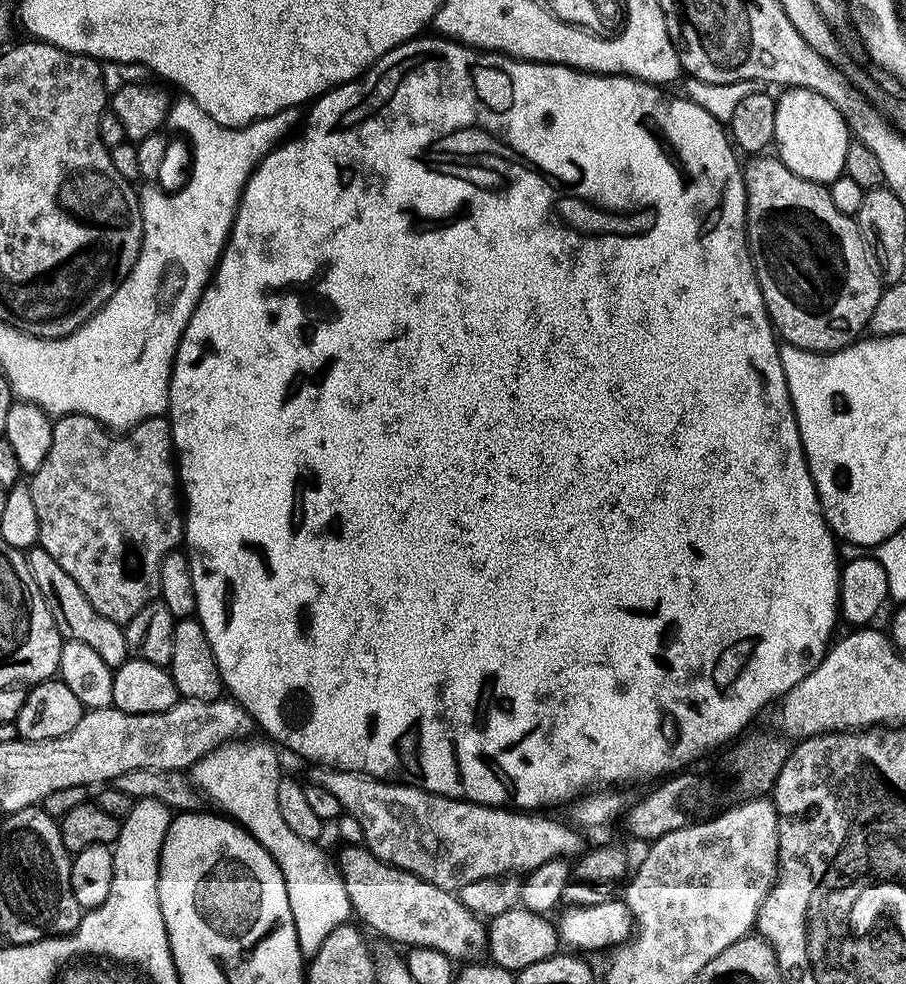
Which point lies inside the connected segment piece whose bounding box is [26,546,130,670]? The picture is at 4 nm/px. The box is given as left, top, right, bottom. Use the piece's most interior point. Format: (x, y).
(76, 620)

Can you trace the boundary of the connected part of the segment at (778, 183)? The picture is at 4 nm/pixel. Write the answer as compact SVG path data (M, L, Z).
M756 154L751 157L749 164L743 165L744 195L745 195L745 236L747 238L748 252L751 254L752 265L755 268L756 280L762 290L763 302L767 308L768 317L772 320L772 327L778 333L779 339L785 345L794 348L805 348L811 352L834 352L837 348L844 347L853 338L861 335L860 331L868 328L868 319L880 301L882 291L882 277L874 263L873 253L868 247L868 242L860 232L853 217L842 214L838 206L834 206L834 198L830 198L827 187L813 180L799 176L784 165L775 155Z

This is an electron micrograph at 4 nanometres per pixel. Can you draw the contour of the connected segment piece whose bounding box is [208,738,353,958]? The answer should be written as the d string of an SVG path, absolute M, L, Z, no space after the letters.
M229 739L212 749L210 760L220 767L220 776L209 782L208 792L218 803L229 808L227 811L231 817L255 836L280 867L290 898L290 914L294 914L300 953L311 958L322 950L333 930L353 915L350 898L343 879L332 876L331 870L324 865L317 845L294 834L282 819L278 810L278 782L282 772L280 760L276 757L277 749L263 739L240 739Z

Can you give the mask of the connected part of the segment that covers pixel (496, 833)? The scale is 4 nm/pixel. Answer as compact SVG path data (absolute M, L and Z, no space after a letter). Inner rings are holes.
M316 766L311 769L311 779L326 786L347 815L358 818L362 826L363 843L383 863L417 875L434 886L458 890L466 882L478 882L491 876L507 877L509 874L529 874L543 863L558 858L576 858L581 855L584 840L575 827L560 820L543 820L543 815L529 814L524 810L488 808L485 804L472 804L469 800L451 800L418 788L414 784L378 780L363 772L341 772L339 768Z

